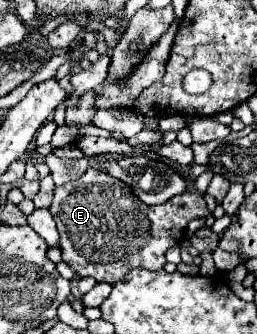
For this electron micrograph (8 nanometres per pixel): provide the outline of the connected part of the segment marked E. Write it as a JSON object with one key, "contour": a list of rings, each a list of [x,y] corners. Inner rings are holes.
{"contour":[[[91,167],[79,181],[71,181],[55,189],[49,211],[57,223],[63,261],[79,277],[95,277],[97,281],[111,285],[135,267],[161,271],[167,249],[183,241],[187,223],[195,217],[209,215],[205,199],[195,191],[185,191],[163,205],[151,207],[139,201],[139,197],[129,191],[123,181]]]}

